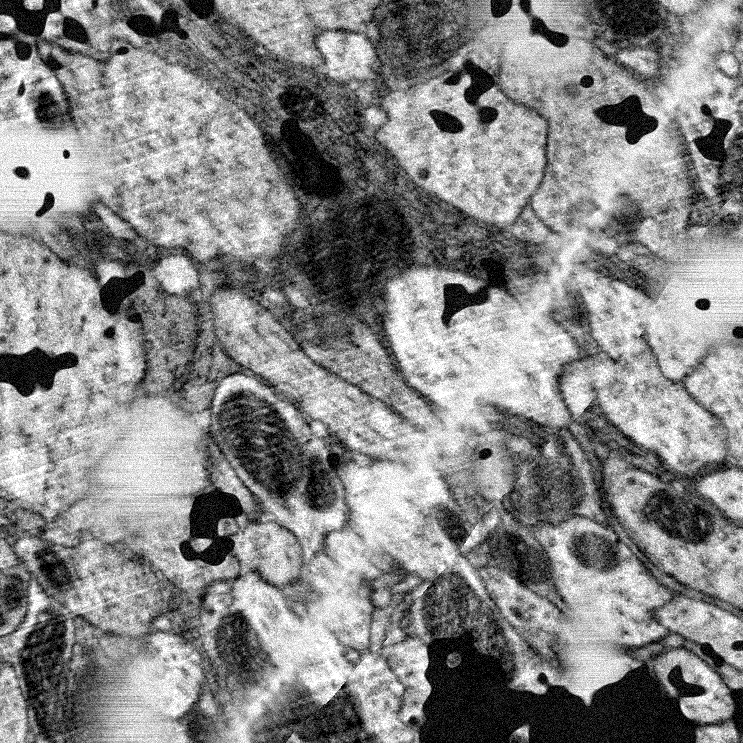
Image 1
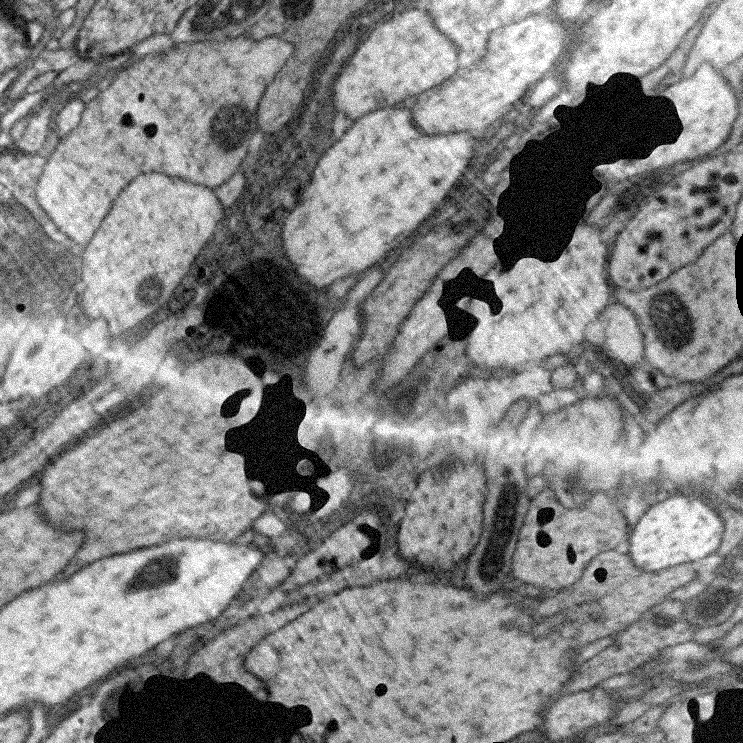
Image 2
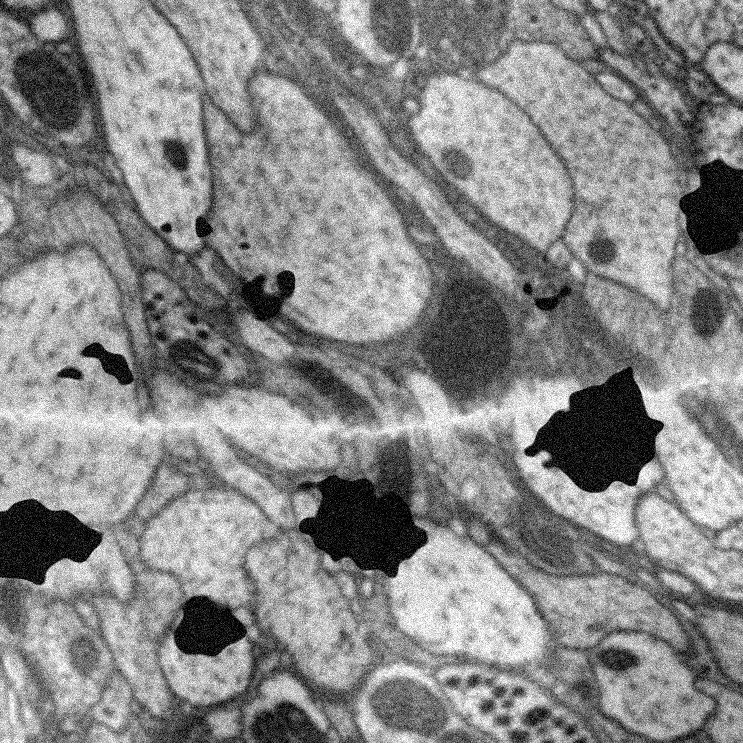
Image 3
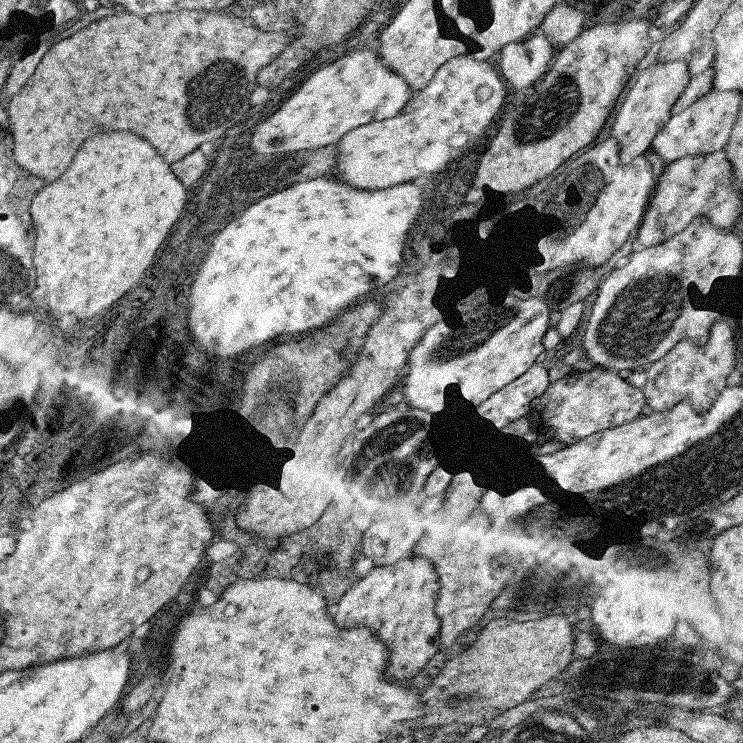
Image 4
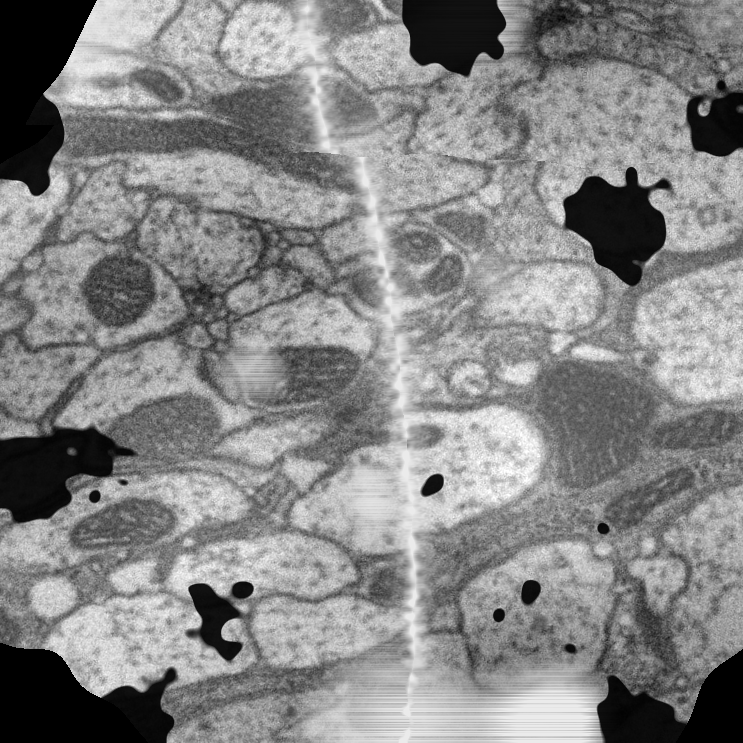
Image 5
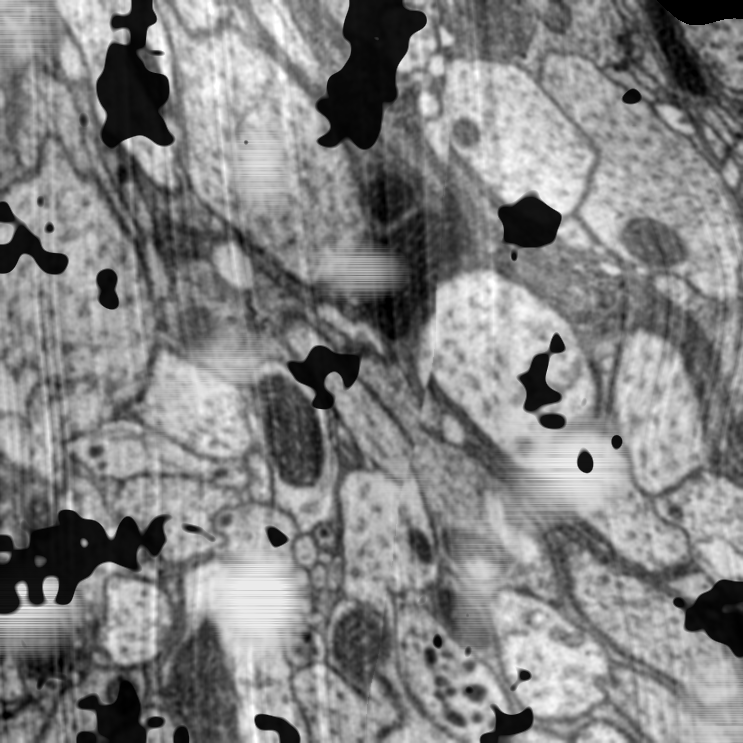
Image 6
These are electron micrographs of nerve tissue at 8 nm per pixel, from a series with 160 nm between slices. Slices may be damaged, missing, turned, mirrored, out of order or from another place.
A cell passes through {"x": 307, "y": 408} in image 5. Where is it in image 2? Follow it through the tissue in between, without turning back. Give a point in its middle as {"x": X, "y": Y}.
{"x": 536, "y": 301}

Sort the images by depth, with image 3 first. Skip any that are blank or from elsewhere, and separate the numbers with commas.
3, 2, 6, 1, 4, 5

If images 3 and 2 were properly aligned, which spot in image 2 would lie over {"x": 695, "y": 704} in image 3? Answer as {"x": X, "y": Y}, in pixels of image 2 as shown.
{"x": 717, "y": 66}

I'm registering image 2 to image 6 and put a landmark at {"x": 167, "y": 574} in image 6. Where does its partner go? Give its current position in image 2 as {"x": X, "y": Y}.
{"x": 616, "y": 535}

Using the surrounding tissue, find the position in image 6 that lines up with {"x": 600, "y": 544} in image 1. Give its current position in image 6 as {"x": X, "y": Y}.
{"x": 520, "y": 597}

